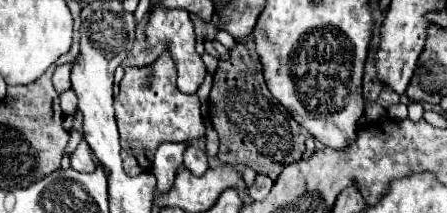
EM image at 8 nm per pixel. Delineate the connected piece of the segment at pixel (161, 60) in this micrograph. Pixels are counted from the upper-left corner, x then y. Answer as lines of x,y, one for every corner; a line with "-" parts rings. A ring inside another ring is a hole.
164,51
154,63
150,63
150,73
144,73
144,69
140,69
140,67
126,67
124,79
120,81
120,93
114,97
114,117
116,117
118,131
120,131
124,171
128,171
128,175
140,175
140,171
150,171
152,155
160,143
164,143
164,141
194,141
194,139
204,137
200,99
196,95
178,91
176,63
168,55
168,51

